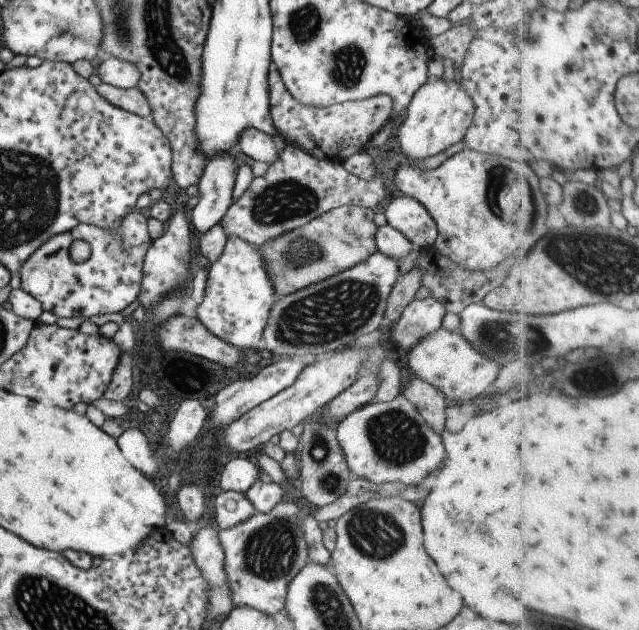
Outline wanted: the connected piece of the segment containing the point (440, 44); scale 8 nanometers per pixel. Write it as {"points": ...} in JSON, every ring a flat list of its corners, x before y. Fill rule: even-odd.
{"points":[[469,19,460,25,453,25,449,31,438,36,433,36,430,40,430,47,434,55,453,59,455,71,457,67,463,66,465,56,467,55,469,44,474,37,473,26]]}

